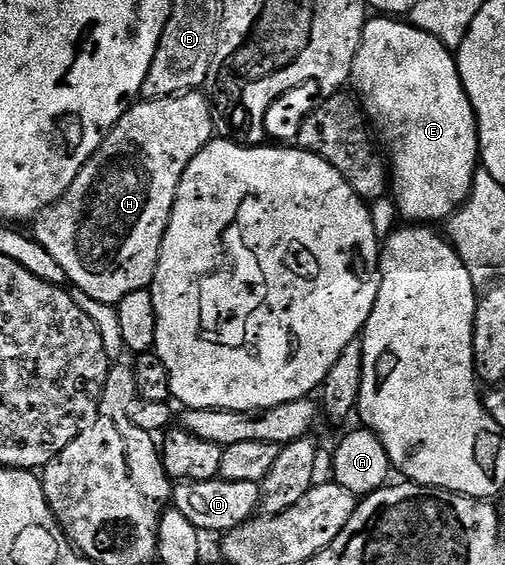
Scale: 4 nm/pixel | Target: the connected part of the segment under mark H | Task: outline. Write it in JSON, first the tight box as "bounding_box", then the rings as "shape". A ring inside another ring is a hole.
{"bounding_box":[31,90,215,305],"shape":[[[200,90],[137,102],[110,129],[101,148],[82,165],[75,181],[71,181],[61,198],[49,204],[31,223],[33,238],[59,261],[66,280],[70,284],[73,282],[82,291],[82,296],[112,305],[127,293],[152,284],[179,181],[187,165],[215,135],[215,112],[208,94]]]}

